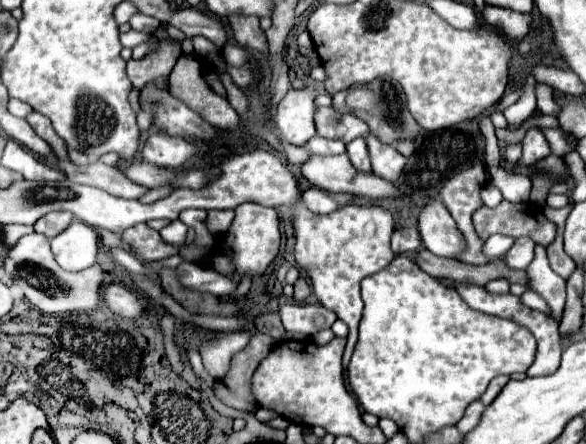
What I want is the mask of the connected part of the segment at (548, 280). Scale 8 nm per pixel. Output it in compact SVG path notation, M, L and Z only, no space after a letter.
M536 245L534 261L528 265L526 273L530 279L532 291L542 295L546 299L546 303L550 305L554 319L560 319L564 301L566 301L566 281L550 269L546 249L542 245Z

